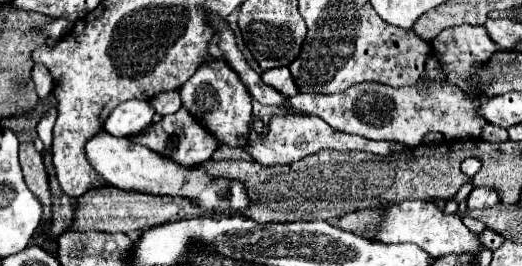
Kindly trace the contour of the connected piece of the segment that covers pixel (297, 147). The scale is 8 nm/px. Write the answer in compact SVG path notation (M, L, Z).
M285 114L285 116L273 116L271 124L269 124L269 132L263 134L257 140L247 140L245 142L245 152L249 152L253 156L255 162L263 164L263 166L275 166L275 164L289 164L295 160L301 160L309 154L315 154L319 150L331 148L331 150L363 150L363 152L371 152L371 154L397 154L401 150L405 150L403 146L397 146L395 142L373 142L361 136L353 136L353 134L343 134L333 130L325 120L317 118L317 116L297 116L297 114Z

